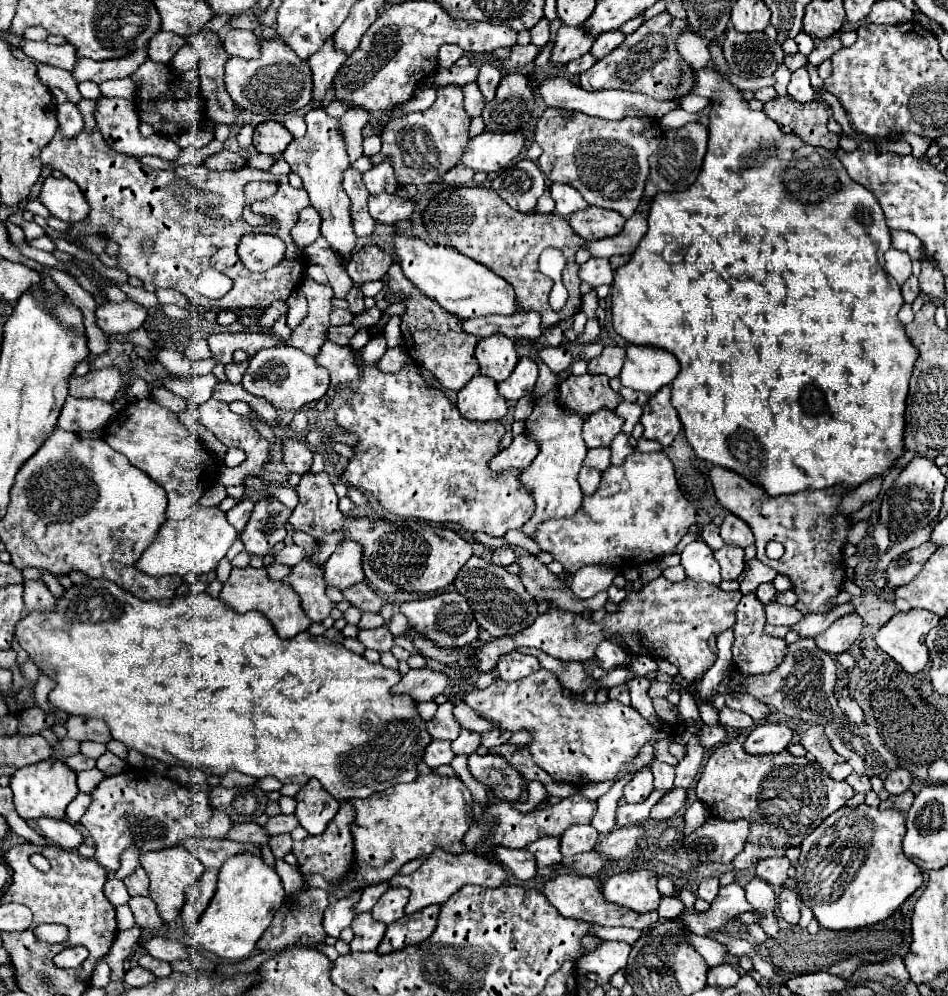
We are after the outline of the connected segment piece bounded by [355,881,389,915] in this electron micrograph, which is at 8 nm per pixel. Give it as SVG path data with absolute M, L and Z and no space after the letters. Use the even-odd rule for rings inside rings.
M385 881L385 883L371 885L371 887L365 887L363 893L361 893L361 899L359 899L357 905L355 905L355 913L357 913L357 915L359 915L359 913L369 913L387 889L389 889L389 883L387 883L387 881Z

